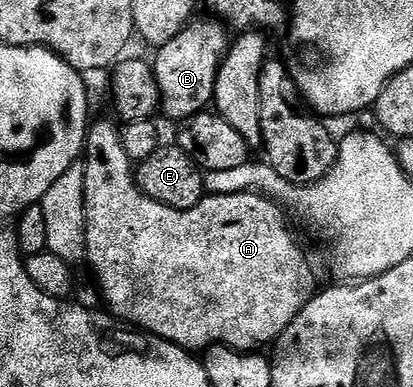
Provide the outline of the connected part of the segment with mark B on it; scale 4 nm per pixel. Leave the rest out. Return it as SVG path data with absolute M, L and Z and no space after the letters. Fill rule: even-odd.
M197 18L189 23L182 33L178 33L178 37L174 37L174 41L155 52L154 70L160 90L162 115L164 111L165 117L173 121L188 119L213 102L216 78L230 46L230 31L220 19L209 18Z

